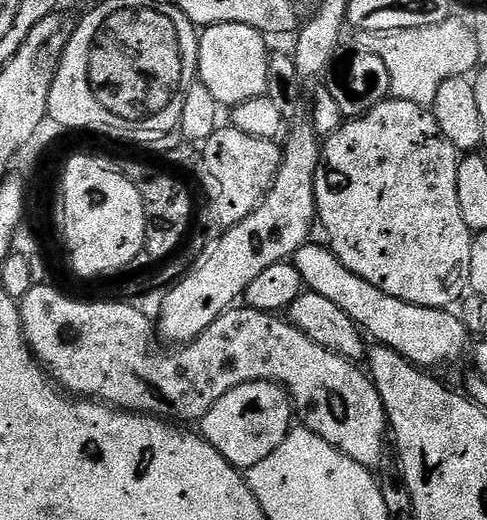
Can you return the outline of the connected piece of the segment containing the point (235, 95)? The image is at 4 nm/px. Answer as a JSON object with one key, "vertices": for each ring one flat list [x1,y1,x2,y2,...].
{"vertices":[[214,24,199,35,199,40,198,81,210,88,214,100,219,102,221,107,231,108,246,100,265,97,266,72,270,57,270,49,268,50,267,44,264,43,267,42,265,35,258,33,254,28,246,28,246,24]]}

